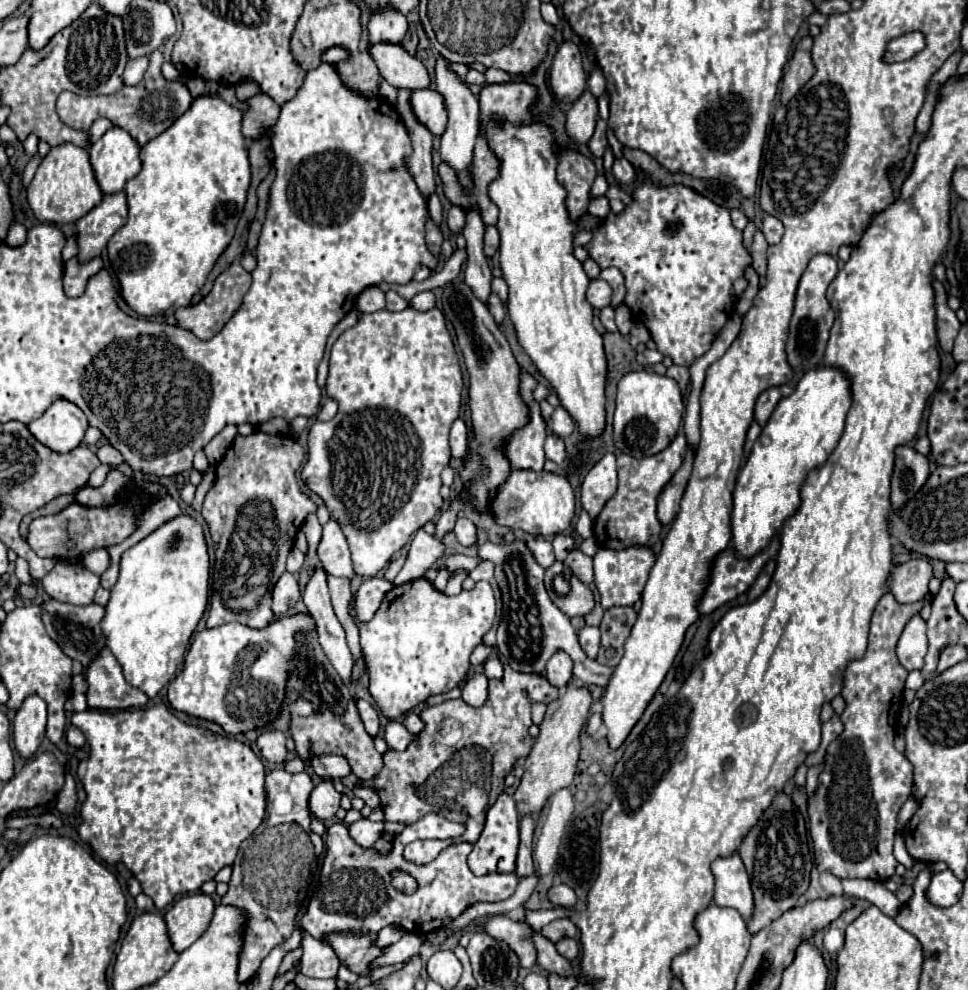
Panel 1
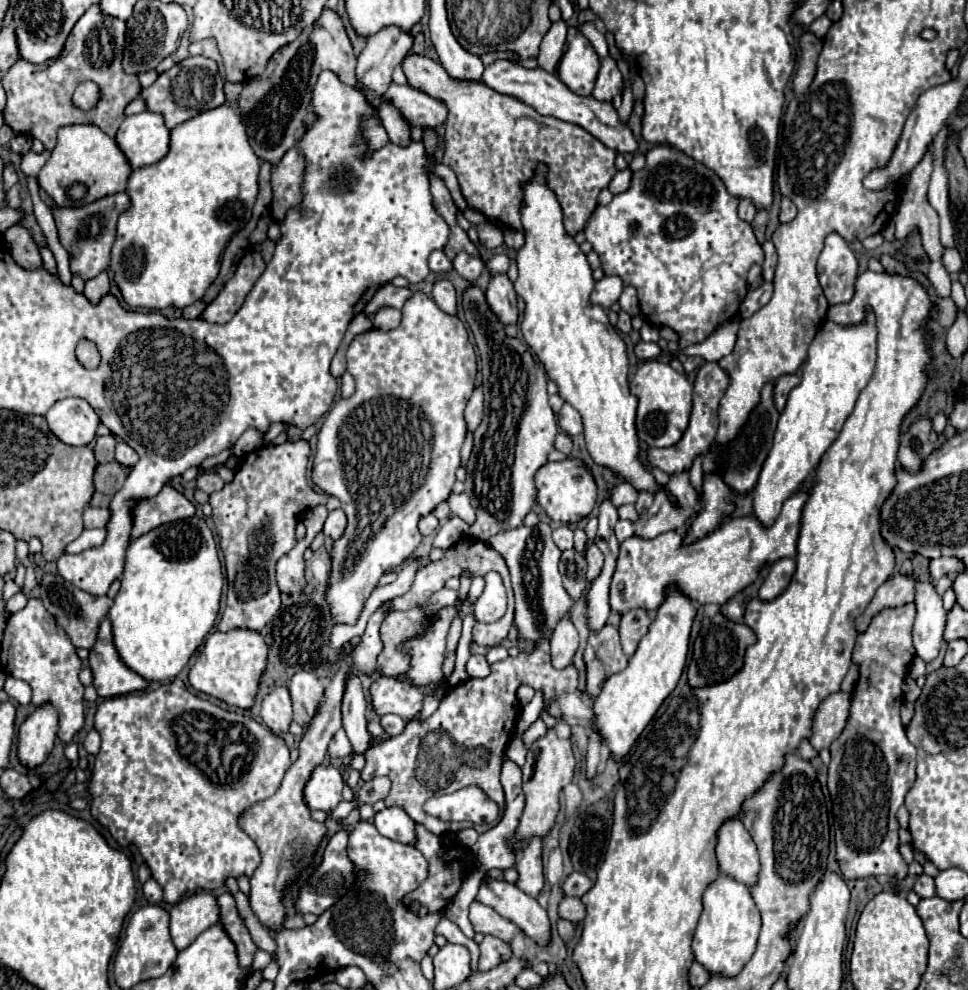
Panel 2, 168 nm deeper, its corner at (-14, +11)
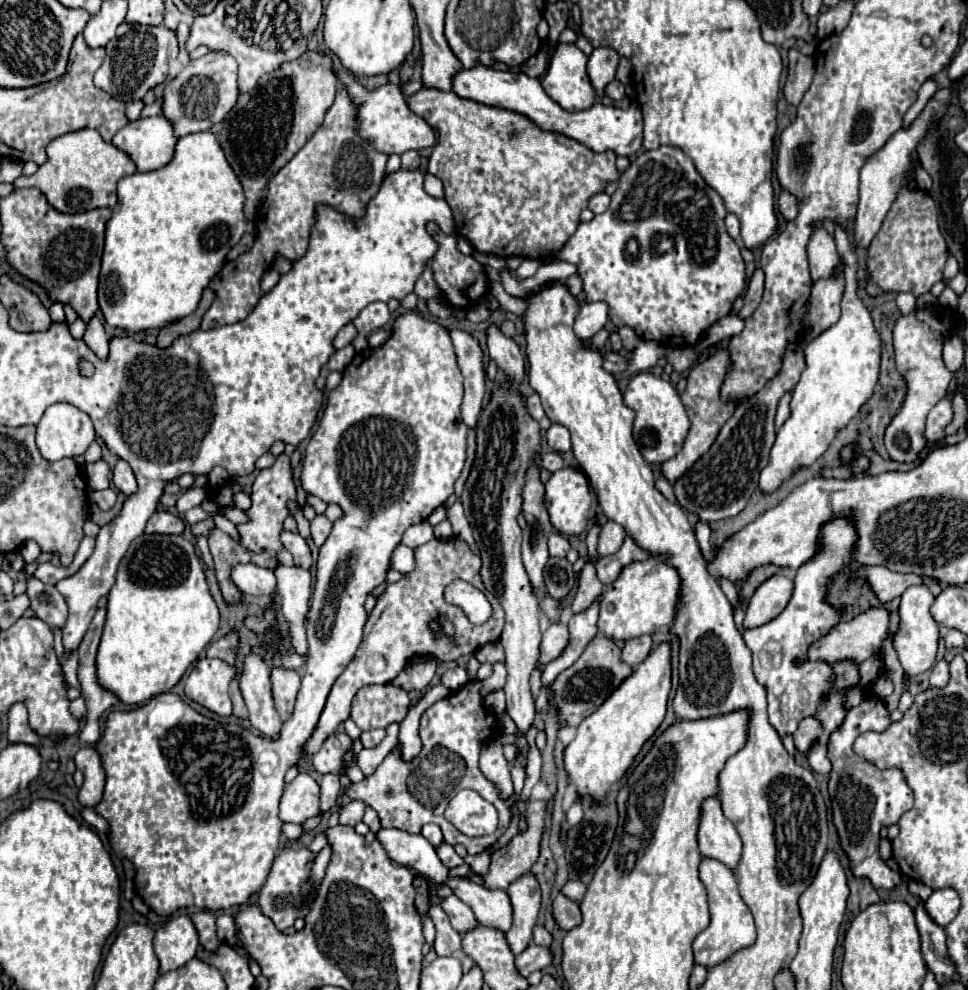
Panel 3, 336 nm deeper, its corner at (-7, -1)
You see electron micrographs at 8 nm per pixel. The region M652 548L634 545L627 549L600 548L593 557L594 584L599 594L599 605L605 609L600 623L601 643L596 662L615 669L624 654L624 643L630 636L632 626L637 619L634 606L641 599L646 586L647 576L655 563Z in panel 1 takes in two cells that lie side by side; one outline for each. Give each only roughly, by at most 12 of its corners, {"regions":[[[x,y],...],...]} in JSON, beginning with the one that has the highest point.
{"regions":[[[642,545],[600,548],[594,584],[605,610],[636,605],[655,558]],[[632,607],[605,610],[596,662],[615,669],[637,619]]]}

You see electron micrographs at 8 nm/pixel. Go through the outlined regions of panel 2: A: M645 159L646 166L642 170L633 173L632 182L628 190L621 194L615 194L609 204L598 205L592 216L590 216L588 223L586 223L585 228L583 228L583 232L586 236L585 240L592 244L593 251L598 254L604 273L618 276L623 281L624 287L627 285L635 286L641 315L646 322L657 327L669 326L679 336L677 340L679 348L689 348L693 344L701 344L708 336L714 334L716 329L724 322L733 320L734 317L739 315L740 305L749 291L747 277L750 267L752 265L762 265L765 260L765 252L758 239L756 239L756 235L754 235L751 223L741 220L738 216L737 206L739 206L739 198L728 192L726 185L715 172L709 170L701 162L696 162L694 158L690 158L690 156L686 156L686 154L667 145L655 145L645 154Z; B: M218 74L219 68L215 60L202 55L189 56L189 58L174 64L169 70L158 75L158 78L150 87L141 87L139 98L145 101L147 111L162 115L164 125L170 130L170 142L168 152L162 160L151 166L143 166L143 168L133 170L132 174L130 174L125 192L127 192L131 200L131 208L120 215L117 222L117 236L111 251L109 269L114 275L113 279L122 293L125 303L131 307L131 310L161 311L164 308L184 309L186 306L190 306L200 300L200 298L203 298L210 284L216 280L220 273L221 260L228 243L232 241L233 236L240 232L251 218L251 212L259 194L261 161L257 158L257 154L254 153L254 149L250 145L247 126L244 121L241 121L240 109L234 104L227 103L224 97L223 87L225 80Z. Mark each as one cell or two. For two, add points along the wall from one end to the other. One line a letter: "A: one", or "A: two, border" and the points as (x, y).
A: one
B: two, border (226, 103), (224, 102), (206, 109), (186, 121), (182, 121), (170, 130)

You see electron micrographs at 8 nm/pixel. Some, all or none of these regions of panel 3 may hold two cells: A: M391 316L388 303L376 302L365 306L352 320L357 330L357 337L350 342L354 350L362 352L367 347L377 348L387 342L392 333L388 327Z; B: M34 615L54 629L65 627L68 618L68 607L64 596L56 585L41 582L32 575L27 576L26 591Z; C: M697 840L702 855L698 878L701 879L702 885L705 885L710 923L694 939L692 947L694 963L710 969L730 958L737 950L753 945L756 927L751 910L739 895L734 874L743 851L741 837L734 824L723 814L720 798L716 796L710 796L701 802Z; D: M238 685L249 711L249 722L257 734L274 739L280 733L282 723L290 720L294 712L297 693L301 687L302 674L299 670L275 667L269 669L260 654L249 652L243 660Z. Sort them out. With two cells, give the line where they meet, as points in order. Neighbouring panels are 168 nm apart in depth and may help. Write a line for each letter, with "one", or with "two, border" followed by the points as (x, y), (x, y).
A: two, border (388, 328), (380, 327), (375, 329), (366, 338), (368, 346)
B: one
C: two, border (702, 857), (715, 857), (733, 870)
D: two, border (270, 669), (269, 678), (272, 701), (274, 709), (282, 722)

